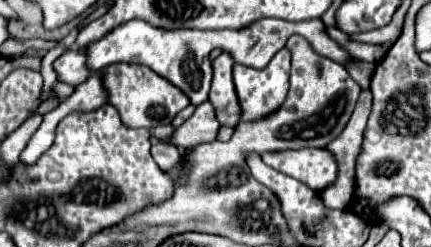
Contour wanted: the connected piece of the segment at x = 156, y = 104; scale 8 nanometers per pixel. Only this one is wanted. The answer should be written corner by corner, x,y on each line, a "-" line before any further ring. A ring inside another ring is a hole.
113,63
105,67
103,87
107,91
107,103
119,111
119,117
121,121
125,121
125,127
131,129
155,129
157,125
167,125
181,109
189,105
189,97
183,91
179,91
175,85
171,85
167,79
147,69
145,65

